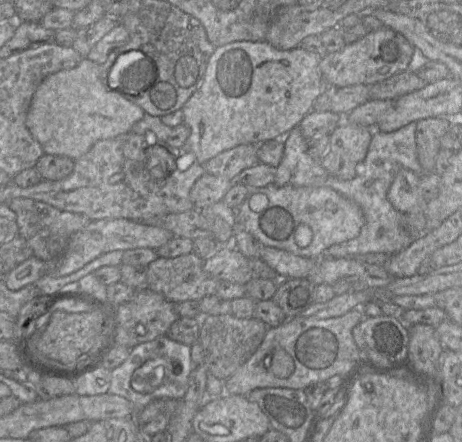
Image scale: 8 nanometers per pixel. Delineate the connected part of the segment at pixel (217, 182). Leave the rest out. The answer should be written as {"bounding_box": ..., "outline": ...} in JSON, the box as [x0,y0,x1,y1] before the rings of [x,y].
{"bounding_box":[190,173,234,210],"outline":[[[205,173],[195,182],[190,191],[194,208],[200,210],[221,201],[233,184],[234,181],[225,177]]]}

